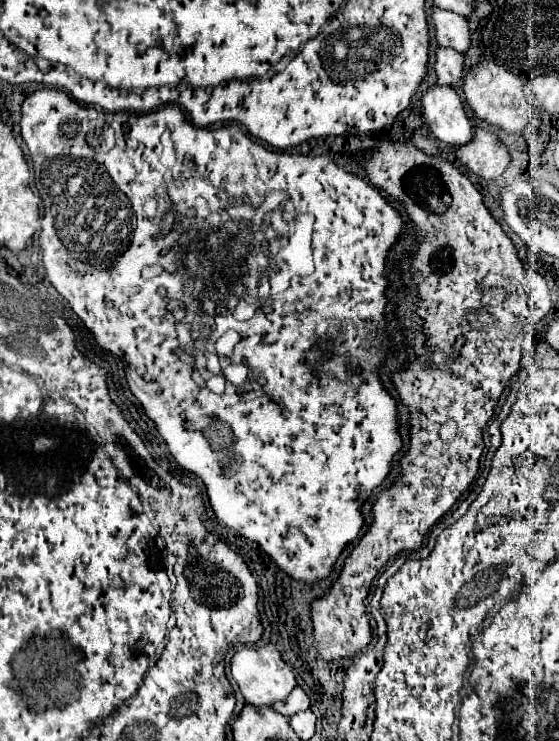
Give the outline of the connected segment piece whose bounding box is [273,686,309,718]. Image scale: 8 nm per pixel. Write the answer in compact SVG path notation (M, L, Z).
M297 686L297 688L289 694L287 700L275 702L273 708L275 708L279 714L283 714L283 716L289 718L289 716L293 716L293 714L297 714L297 712L301 712L301 710L309 710L309 698L307 698L307 694L303 692L303 688Z

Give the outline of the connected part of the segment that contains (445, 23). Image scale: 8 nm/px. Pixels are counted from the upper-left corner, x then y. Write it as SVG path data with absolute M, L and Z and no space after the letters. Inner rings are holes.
M431 6L431 18L435 24L435 38L441 46L453 46L457 52L465 54L469 46L469 26L467 20L451 10L441 10Z

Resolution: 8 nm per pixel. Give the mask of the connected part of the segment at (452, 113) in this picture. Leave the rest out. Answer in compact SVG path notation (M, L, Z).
M435 84L421 96L423 122L429 132L449 146L461 146L471 140L471 120L467 118L461 98L451 86Z

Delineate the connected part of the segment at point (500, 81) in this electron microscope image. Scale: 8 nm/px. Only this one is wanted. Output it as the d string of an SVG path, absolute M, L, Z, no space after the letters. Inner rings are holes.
M477 62L473 64L463 76L463 94L467 104L473 108L475 116L495 124L507 132L521 132L521 134L537 134L539 118L533 116L533 110L527 104L523 94L523 80L509 70L497 66L495 62Z

